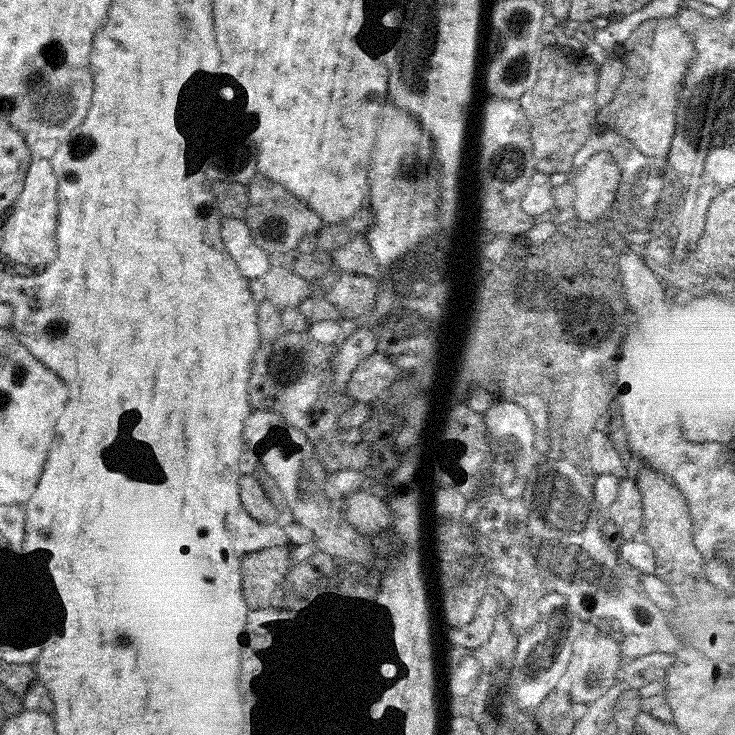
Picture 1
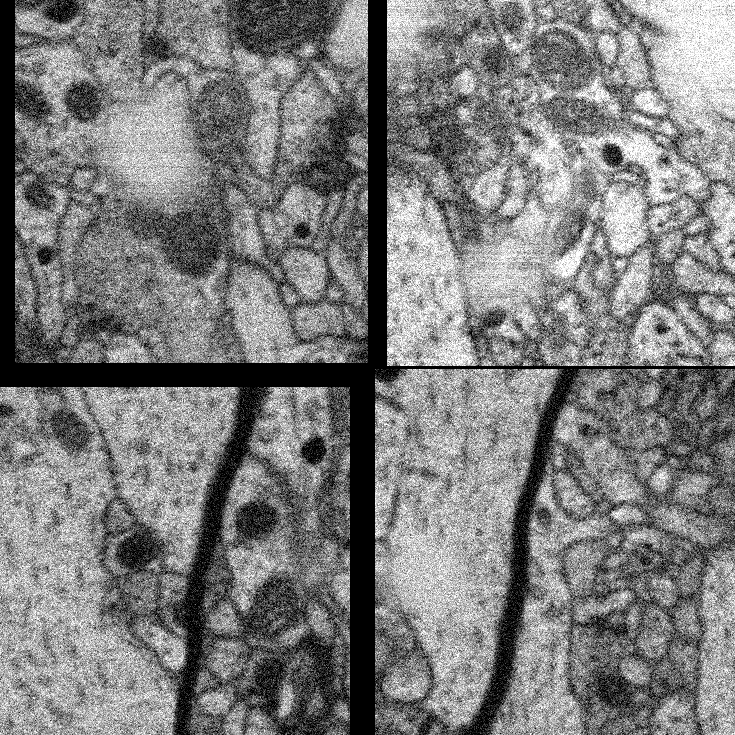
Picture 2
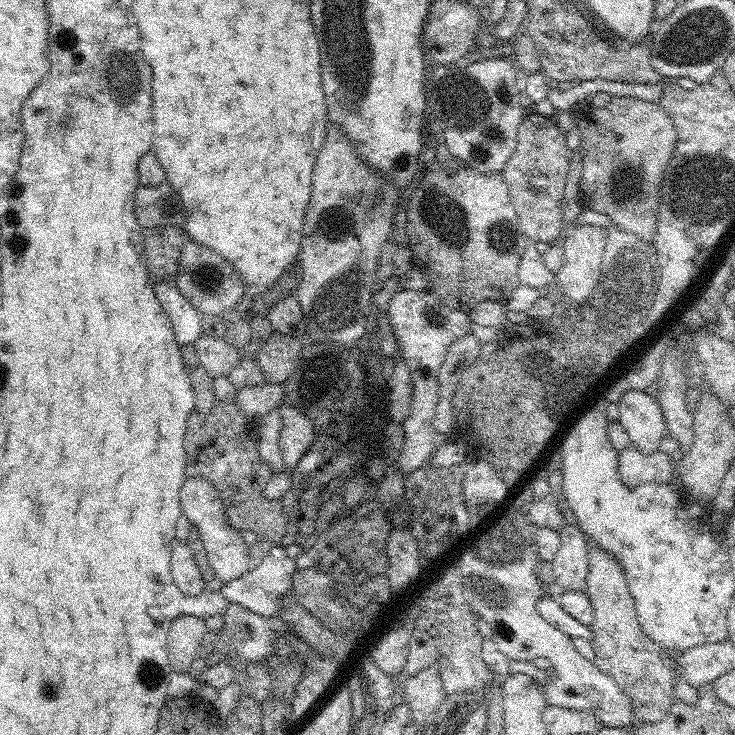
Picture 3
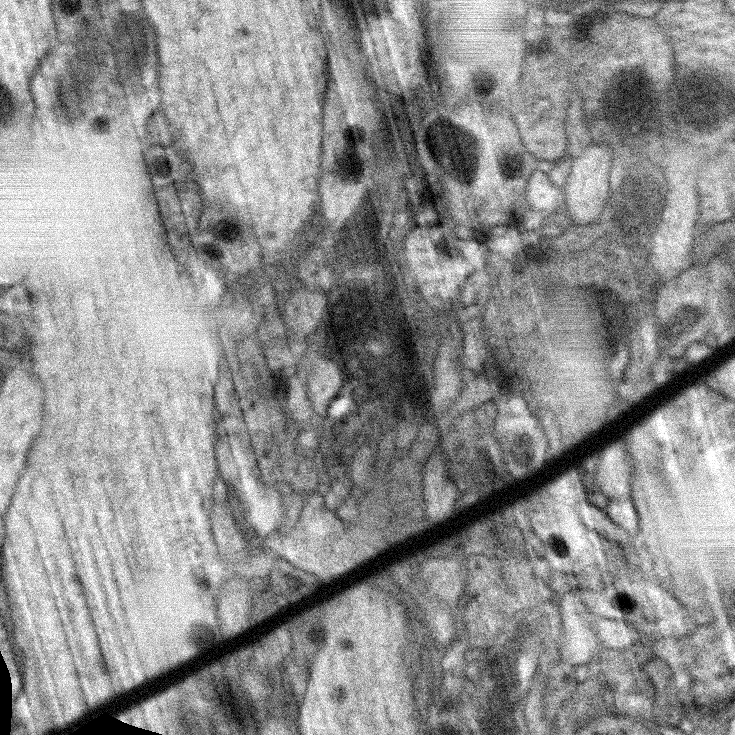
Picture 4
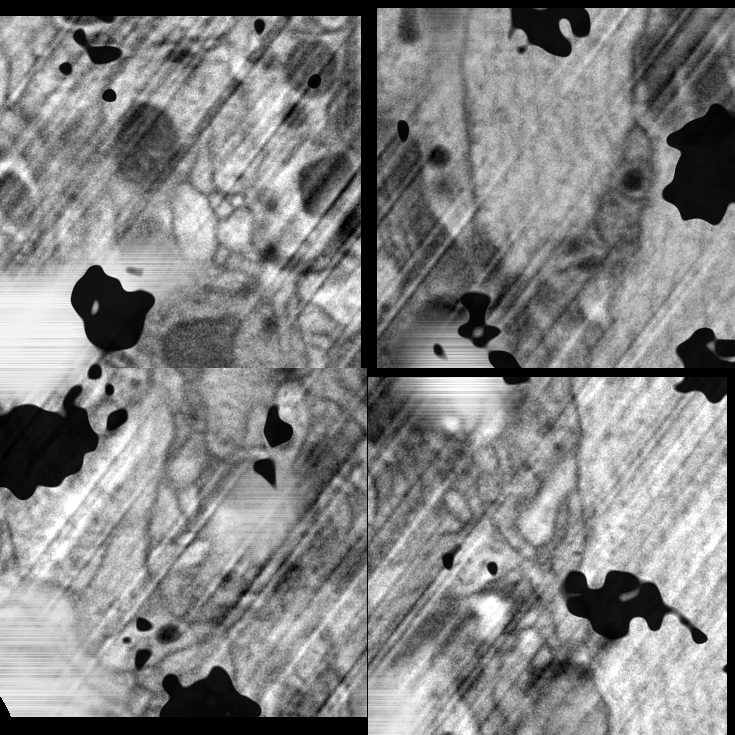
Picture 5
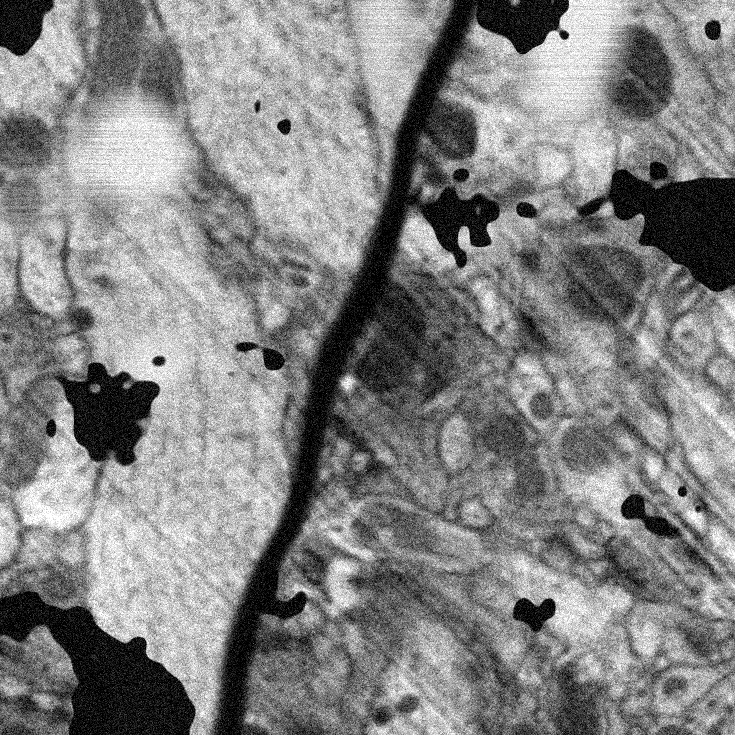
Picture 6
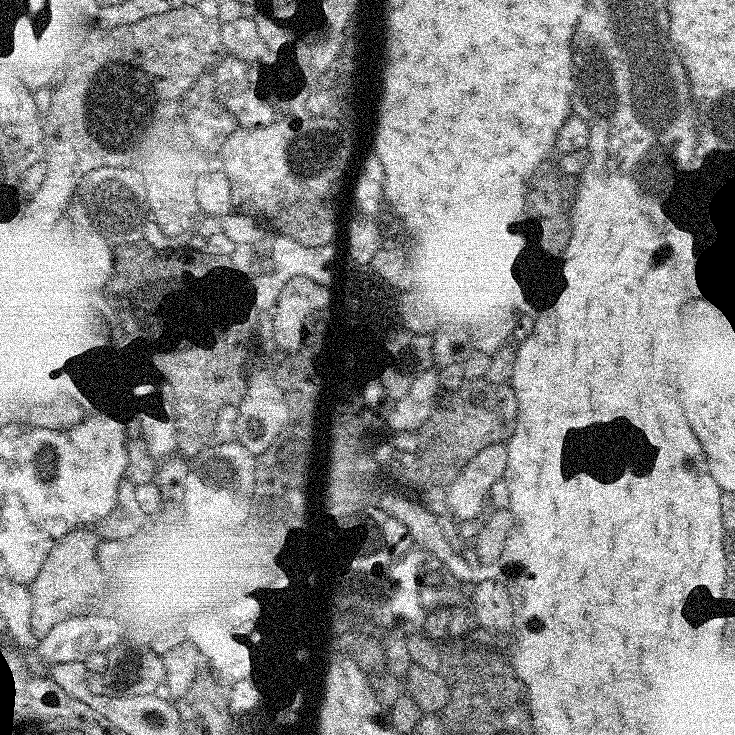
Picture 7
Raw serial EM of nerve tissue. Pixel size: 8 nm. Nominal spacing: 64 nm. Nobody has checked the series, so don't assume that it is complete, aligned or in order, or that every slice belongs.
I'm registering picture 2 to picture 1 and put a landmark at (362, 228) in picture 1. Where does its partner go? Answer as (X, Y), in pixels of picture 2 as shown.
(219, 586)

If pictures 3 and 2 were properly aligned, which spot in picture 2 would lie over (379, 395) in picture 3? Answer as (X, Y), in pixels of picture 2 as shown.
(336, 679)

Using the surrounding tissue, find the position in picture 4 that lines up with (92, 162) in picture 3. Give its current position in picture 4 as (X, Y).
(105, 126)

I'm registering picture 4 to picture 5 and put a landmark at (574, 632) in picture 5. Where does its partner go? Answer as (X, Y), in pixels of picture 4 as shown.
(230, 629)

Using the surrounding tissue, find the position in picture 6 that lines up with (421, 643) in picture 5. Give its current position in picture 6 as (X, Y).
(419, 602)

